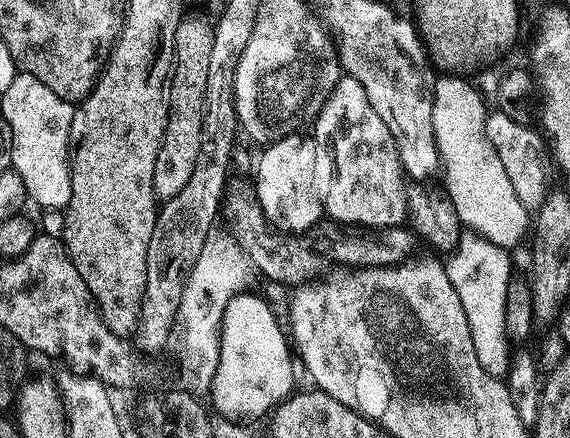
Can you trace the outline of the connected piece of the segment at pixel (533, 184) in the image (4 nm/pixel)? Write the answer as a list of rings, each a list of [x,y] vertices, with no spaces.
[[[497,111],[491,112],[486,119],[486,134],[492,147],[496,147],[496,155],[500,155],[500,163],[504,163],[504,171],[516,191],[516,199],[520,199],[526,209],[537,211],[552,192],[552,157],[543,134],[537,128],[530,128],[529,124],[516,123],[516,119],[508,119],[508,115]]]

